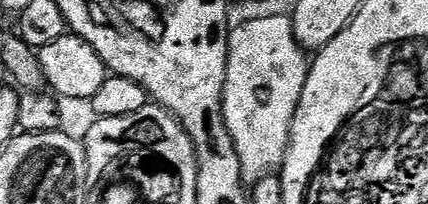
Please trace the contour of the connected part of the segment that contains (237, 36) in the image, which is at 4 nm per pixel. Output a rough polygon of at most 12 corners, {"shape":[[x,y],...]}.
{"shape":[[292,17],[230,29],[221,103],[252,184],[285,159],[308,75]]}

